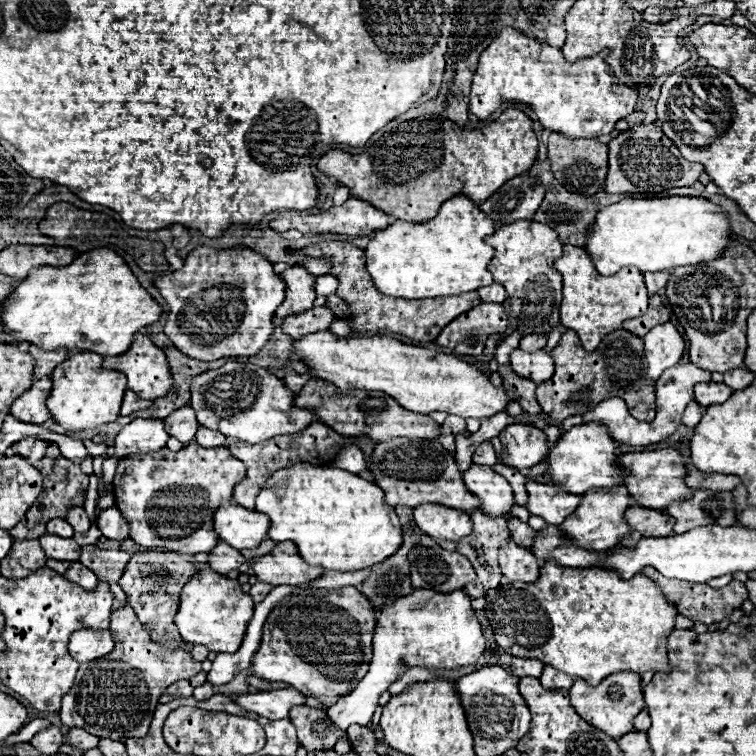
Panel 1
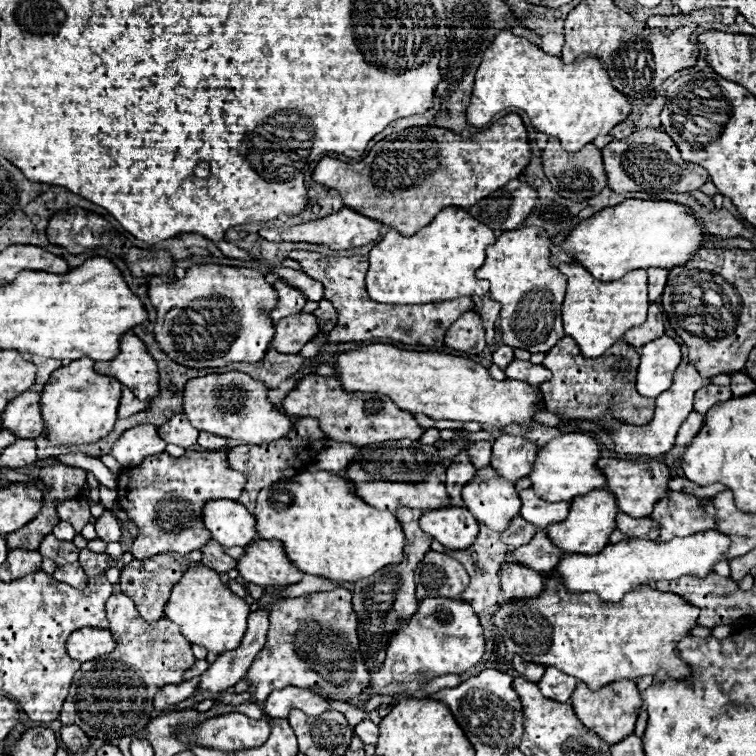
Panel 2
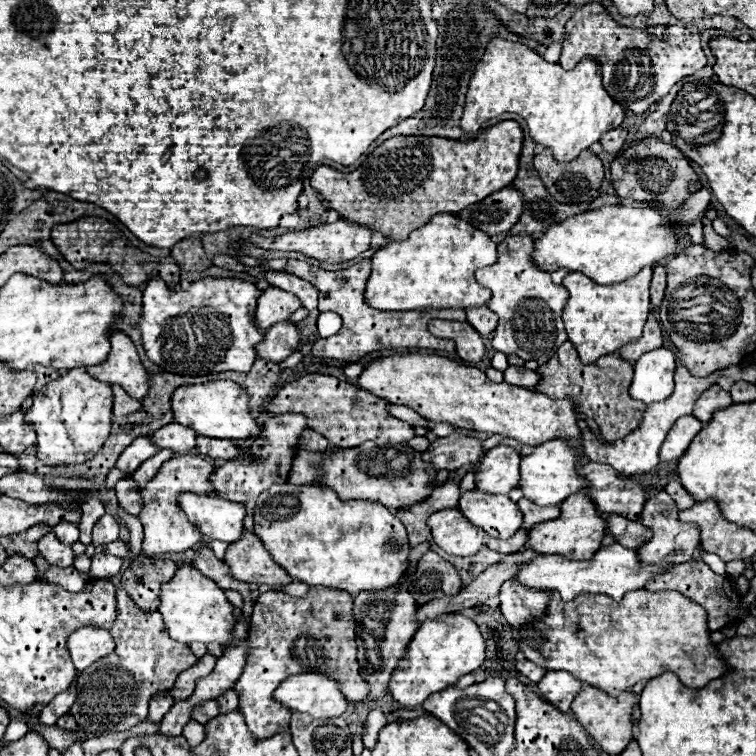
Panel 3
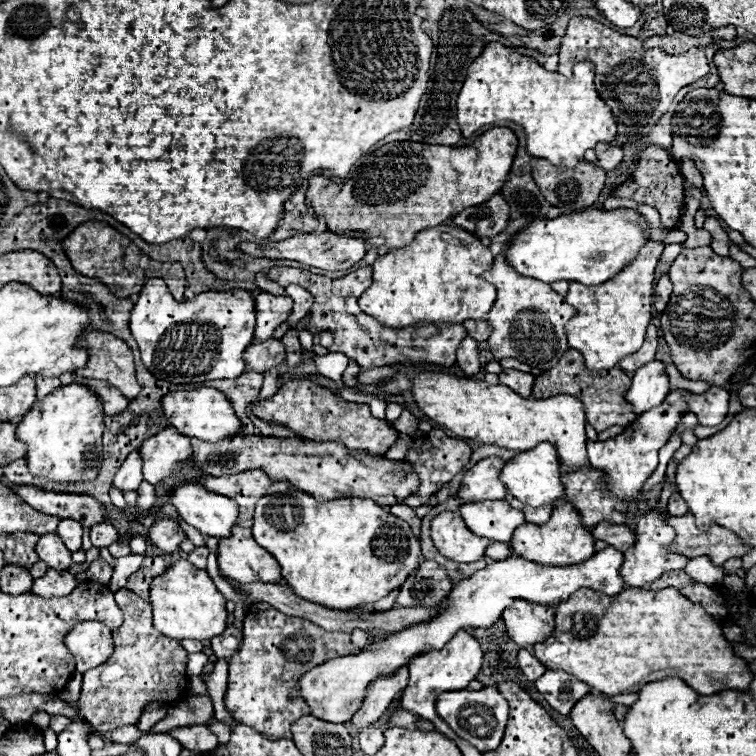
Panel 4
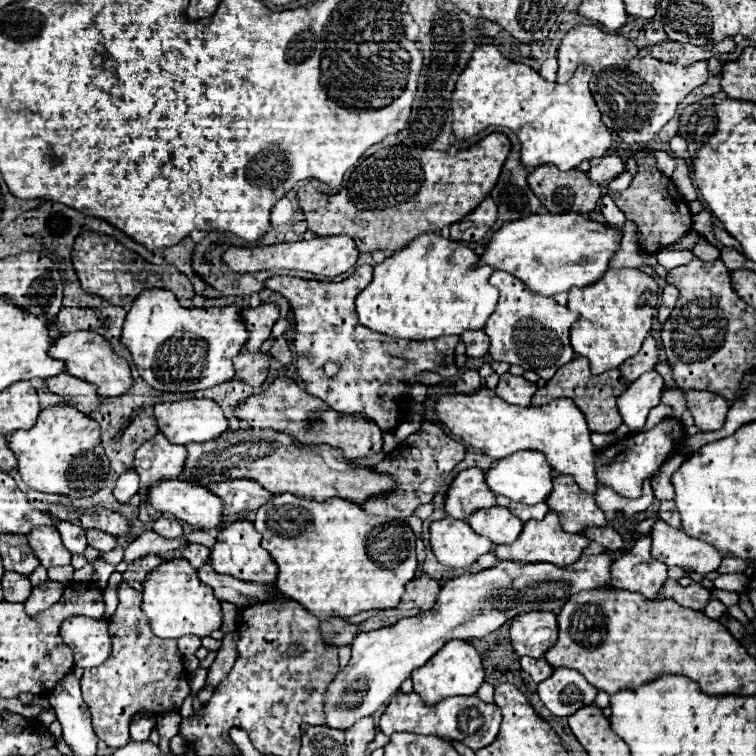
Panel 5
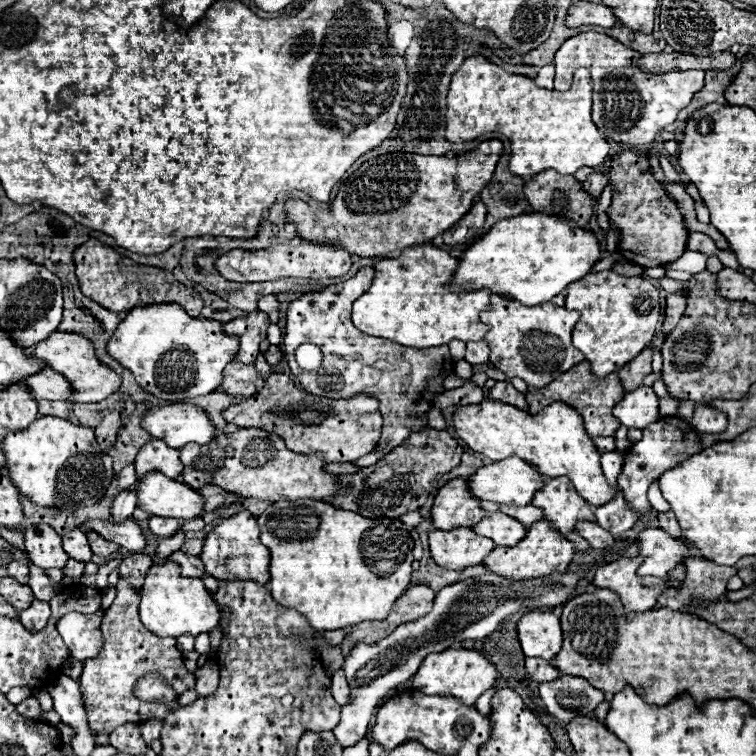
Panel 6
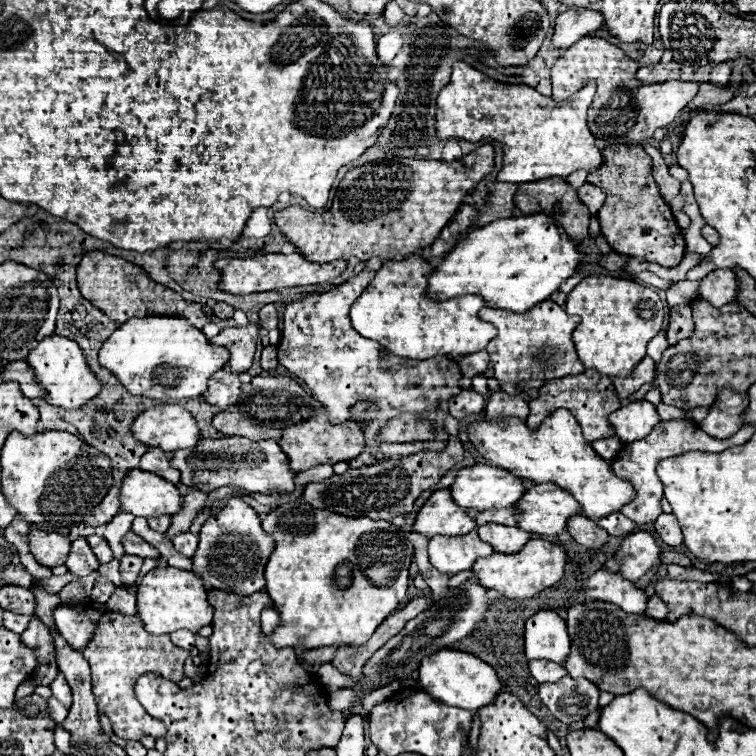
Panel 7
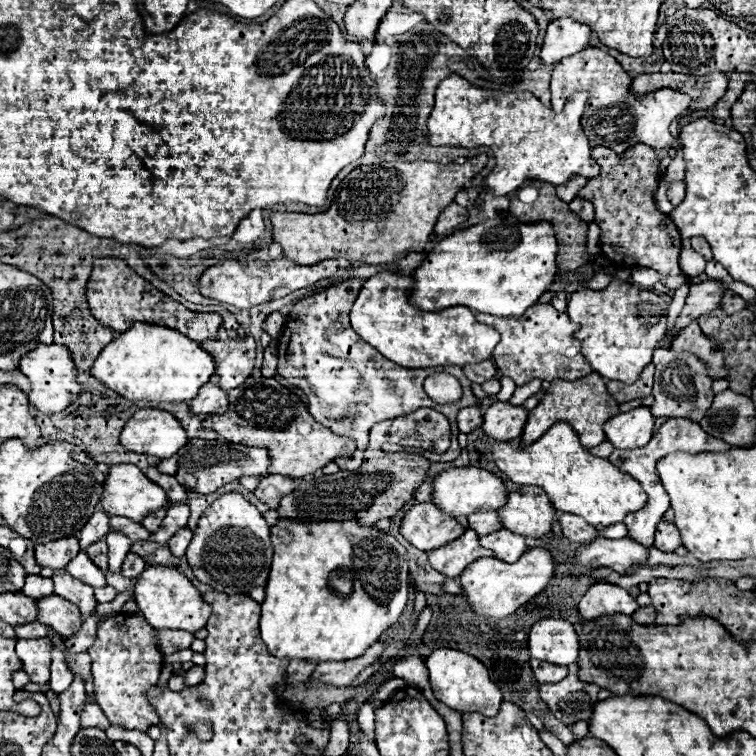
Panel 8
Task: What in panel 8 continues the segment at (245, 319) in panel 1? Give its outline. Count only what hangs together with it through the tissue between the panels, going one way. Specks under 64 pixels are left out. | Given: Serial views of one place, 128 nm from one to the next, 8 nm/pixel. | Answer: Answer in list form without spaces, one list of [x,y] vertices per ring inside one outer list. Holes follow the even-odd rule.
[[[138,322],[126,334],[110,342],[92,366],[92,376],[106,388],[114,390],[126,400],[152,402],[186,402],[192,400],[200,386],[214,374],[214,358],[200,348],[200,344],[164,326],[150,326]]]

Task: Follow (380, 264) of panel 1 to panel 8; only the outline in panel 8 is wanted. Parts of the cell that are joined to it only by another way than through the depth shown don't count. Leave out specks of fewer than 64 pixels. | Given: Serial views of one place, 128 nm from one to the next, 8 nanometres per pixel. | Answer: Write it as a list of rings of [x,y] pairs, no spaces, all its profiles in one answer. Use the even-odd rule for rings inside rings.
[[[380,272],[368,278],[350,310],[350,322],[356,334],[362,336],[384,358],[402,368],[434,368],[434,366],[466,366],[490,360],[500,334],[478,324],[472,310],[452,306],[440,312],[422,312],[408,304],[408,290],[412,276],[398,276],[394,272]]]

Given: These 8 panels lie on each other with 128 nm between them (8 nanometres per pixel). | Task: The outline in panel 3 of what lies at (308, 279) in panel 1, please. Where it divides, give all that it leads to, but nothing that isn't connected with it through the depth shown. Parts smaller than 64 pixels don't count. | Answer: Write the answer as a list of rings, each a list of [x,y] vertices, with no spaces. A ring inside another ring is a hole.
[[[270,286],[258,298],[256,326],[260,330],[268,330],[270,326],[274,326],[278,322],[288,320],[298,308],[300,308],[300,300],[294,294]]]

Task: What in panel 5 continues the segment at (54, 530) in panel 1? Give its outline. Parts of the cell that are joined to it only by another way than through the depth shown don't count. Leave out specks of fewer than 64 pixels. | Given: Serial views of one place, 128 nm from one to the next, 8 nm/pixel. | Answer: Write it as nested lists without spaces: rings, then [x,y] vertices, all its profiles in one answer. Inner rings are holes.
[[[58,522],[56,528],[62,536],[62,544],[66,546],[66,550],[70,550],[72,554],[84,554],[84,550],[86,550],[86,532],[80,526],[74,526],[70,522]]]

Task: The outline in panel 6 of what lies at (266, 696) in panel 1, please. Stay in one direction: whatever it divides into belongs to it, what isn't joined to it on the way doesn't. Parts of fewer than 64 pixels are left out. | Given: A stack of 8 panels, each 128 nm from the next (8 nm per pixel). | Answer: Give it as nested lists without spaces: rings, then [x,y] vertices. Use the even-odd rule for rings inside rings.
[[[554,572],[546,578],[526,582],[506,582],[504,578],[498,578],[494,574],[468,578],[456,582],[454,586],[442,588],[438,592],[438,600],[434,600],[434,606],[426,616],[398,626],[394,634],[374,642],[372,646],[358,644],[342,664],[354,700],[352,704],[342,706],[342,720],[334,730],[338,744],[342,748],[348,748],[354,746],[358,740],[362,740],[368,732],[376,708],[384,702],[382,698],[388,696],[388,692],[398,684],[410,680],[418,672],[418,666],[428,654],[442,652],[450,648],[450,644],[454,642],[478,640],[490,636],[506,616],[518,610],[552,608],[564,604],[572,594],[572,590],[576,588],[576,584],[578,584],[576,572],[562,572],[562,574]]]

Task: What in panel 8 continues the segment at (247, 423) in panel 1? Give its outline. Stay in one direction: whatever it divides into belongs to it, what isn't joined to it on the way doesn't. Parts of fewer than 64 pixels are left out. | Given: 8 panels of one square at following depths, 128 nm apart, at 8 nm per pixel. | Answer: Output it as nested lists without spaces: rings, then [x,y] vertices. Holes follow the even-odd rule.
[[[154,408],[138,410],[120,432],[120,444],[126,450],[156,456],[160,460],[170,458],[186,442],[186,430],[182,430],[178,420],[172,414]]]

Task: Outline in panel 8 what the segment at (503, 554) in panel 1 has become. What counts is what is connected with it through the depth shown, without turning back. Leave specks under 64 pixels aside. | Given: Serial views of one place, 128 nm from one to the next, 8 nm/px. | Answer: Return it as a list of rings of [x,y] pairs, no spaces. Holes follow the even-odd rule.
[[[542,618],[530,630],[528,650],[532,658],[546,660],[550,664],[570,666],[578,662],[578,636],[574,626],[566,620]]]

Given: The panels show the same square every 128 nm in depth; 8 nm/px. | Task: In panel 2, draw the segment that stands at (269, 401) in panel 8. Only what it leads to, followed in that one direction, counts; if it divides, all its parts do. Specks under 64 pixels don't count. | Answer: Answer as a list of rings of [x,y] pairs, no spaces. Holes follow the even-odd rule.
[[[308,374],[304,376],[296,388],[284,398],[282,410],[290,416],[312,416],[318,418],[320,430],[334,442],[346,442],[354,446],[366,446],[386,440],[418,440],[424,430],[412,418],[410,412],[400,410],[390,398],[384,394],[372,392],[344,392],[342,384],[336,376],[320,376]]]

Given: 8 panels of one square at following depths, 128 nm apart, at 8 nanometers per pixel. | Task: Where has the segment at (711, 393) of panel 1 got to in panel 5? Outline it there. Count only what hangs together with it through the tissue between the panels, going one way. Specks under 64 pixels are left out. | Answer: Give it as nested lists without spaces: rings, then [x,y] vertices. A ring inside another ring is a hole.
[[[686,392],[688,410],[694,416],[694,426],[702,432],[720,430],[728,412],[728,402],[710,392]],[[660,403],[658,406],[654,407],[650,411],[646,424],[642,431],[651,429],[653,426],[661,422],[661,420],[669,418],[671,416],[671,410],[672,408],[670,406],[665,405],[663,403]]]

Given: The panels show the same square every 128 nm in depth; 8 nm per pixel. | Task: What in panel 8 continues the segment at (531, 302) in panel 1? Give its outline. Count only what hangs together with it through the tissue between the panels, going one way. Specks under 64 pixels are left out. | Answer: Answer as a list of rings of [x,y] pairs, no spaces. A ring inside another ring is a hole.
[[[534,304],[522,316],[490,316],[478,312],[476,320],[500,332],[502,338],[494,348],[492,358],[502,376],[512,378],[516,386],[524,386],[534,378],[552,382],[556,378],[578,380],[592,374],[590,364],[580,354],[580,346],[572,336],[578,330],[578,324],[570,322],[566,312],[558,312],[552,304]]]

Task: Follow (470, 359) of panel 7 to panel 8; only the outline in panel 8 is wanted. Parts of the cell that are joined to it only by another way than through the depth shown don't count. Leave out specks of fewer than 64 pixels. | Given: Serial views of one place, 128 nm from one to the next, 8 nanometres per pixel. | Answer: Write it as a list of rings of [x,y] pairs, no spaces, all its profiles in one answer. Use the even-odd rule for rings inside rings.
[[[490,360],[480,364],[466,364],[462,370],[470,378],[470,382],[476,382],[476,384],[484,384],[496,376],[496,368]]]

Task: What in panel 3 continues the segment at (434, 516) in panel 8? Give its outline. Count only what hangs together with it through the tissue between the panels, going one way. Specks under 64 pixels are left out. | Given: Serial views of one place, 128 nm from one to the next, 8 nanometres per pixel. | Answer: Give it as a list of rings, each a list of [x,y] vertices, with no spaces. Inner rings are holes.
[[[496,446],[476,466],[476,490],[508,494],[520,480],[520,454],[510,446]]]

